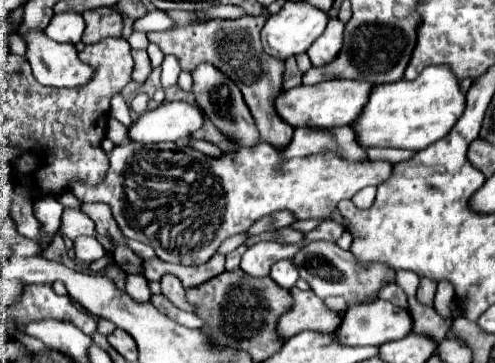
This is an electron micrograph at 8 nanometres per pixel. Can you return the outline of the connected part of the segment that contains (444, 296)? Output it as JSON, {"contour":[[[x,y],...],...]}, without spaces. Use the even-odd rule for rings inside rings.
{"contour":[[[448,281],[438,283],[434,307],[436,307],[438,313],[440,313],[444,319],[448,319],[448,321],[454,319],[454,317],[450,317],[450,311],[446,311],[446,307],[450,307],[450,301],[454,301],[454,289],[452,289],[452,285],[450,285]]]}

